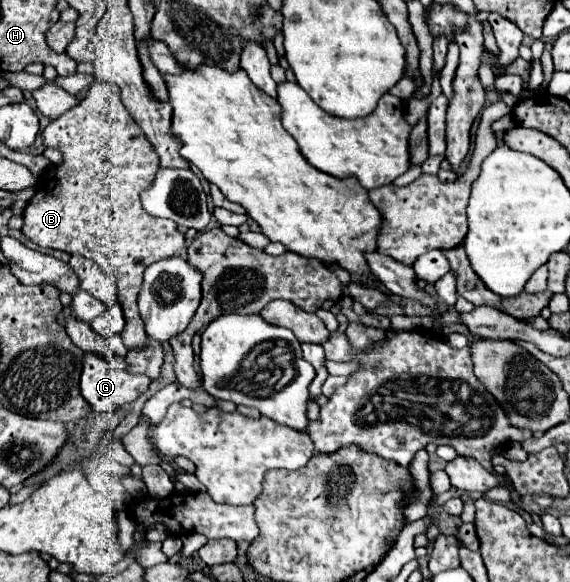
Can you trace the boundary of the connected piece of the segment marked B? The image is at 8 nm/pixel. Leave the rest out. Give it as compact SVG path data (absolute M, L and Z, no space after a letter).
M93 82L85 94L85 98L61 114L59 120L51 120L51 124L41 132L43 144L47 148L57 148L63 152L63 162L53 166L45 174L39 176L39 184L35 186L35 196L29 200L23 218L25 224L21 228L23 236L35 242L41 248L53 248L67 254L81 254L101 266L105 274L111 274L119 286L119 302L125 314L125 328L121 332L123 344L127 350L143 350L149 346L145 336L143 320L137 310L137 294L141 290L143 272L151 262L159 262L159 258L169 258L185 246L185 236L177 230L177 224L165 218L155 218L147 214L141 206L141 192L151 186L155 174L159 170L159 156L131 114L127 114L119 86L107 82Z

